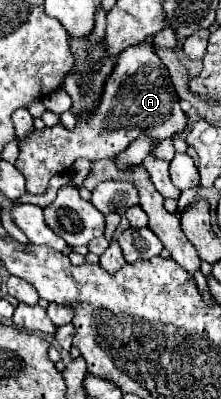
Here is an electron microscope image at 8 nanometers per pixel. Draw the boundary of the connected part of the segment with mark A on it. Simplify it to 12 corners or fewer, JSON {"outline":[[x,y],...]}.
{"outline":[[152,44],[126,48],[94,116],[18,140],[30,194],[86,156],[164,140],[186,114]]}

